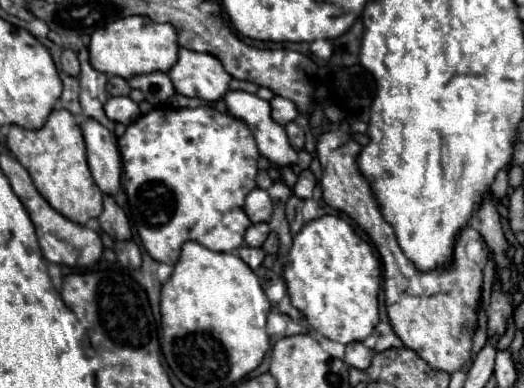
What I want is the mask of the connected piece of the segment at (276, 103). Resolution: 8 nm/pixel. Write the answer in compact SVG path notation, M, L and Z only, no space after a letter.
M275 95L275 97L271 99L271 117L273 117L279 125L287 125L287 123L295 121L297 115L299 115L299 111L297 111L297 107L295 107L293 101L289 101L289 99L285 99L285 97L279 97L279 95Z

